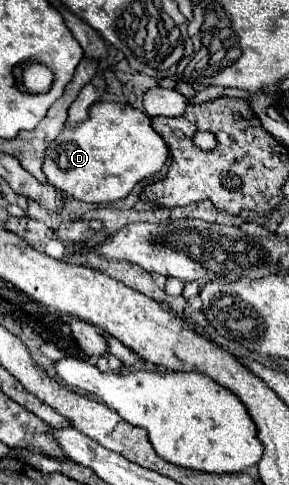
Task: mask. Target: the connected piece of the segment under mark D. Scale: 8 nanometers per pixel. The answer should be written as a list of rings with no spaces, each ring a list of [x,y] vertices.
[[[97,101],[89,107],[89,117],[83,123],[79,123],[75,129],[63,129],[57,135],[57,139],[49,145],[43,163],[43,173],[47,181],[51,181],[51,185],[55,185],[59,191],[79,201],[97,205],[97,203],[111,203],[127,197],[141,179],[159,173],[167,163],[167,157],[169,157],[169,149],[165,141],[153,131],[151,119],[143,111],[131,107],[129,103]]]

